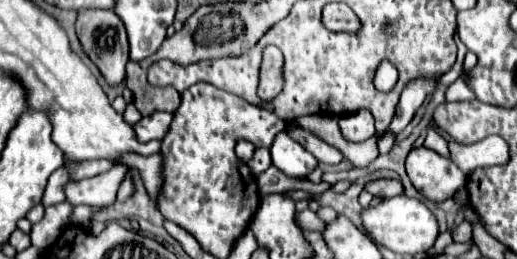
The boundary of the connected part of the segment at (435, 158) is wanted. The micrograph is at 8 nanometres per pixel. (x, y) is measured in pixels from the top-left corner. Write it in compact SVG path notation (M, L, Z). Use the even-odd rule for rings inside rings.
M425 146L413 148L409 152L405 168L411 184L431 202L443 202L451 198L465 182L465 174L459 172L449 158L443 158Z

